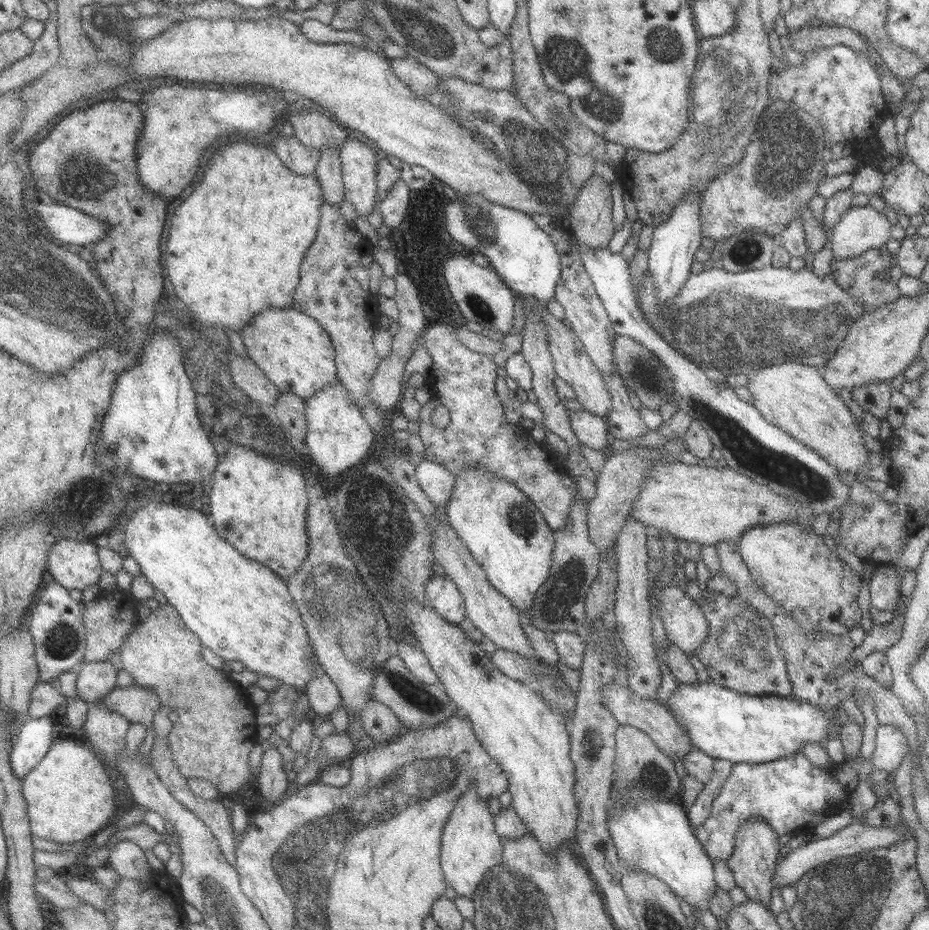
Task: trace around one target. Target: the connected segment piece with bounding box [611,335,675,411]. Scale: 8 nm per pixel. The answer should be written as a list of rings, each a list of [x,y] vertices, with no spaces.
[[[620,336],[614,338],[613,365],[621,378],[622,385],[629,391],[634,391],[640,399],[641,406],[652,410],[661,410],[666,400],[675,400],[674,388],[665,364],[652,351],[649,351],[641,342]]]

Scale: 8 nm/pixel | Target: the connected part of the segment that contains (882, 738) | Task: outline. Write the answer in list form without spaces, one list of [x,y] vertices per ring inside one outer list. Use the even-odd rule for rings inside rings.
[[[879,725],[876,734],[876,749],[872,752],[874,770],[894,775],[908,755],[908,738],[894,725]]]

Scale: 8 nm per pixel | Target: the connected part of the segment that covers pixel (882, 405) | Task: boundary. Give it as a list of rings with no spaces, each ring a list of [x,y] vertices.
[[[878,382],[876,385],[852,389],[852,399],[866,412],[876,418],[886,419],[891,406],[893,388],[890,382]]]

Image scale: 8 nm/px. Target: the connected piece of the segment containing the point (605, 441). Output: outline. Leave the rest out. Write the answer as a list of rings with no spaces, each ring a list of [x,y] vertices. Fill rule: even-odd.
[[[567,410],[571,422],[571,429],[579,438],[581,444],[586,444],[592,450],[599,450],[608,454],[610,452],[611,436],[607,420],[594,416],[588,411]]]

